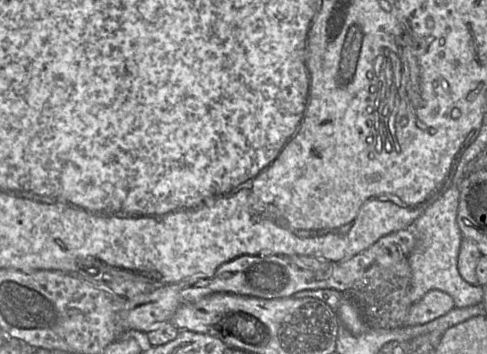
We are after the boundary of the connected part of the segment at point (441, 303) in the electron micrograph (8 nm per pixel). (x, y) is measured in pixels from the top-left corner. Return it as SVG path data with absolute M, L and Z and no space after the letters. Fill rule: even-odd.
M430 290L419 301L411 304L403 326L425 324L447 314L454 307L455 302L449 294Z

